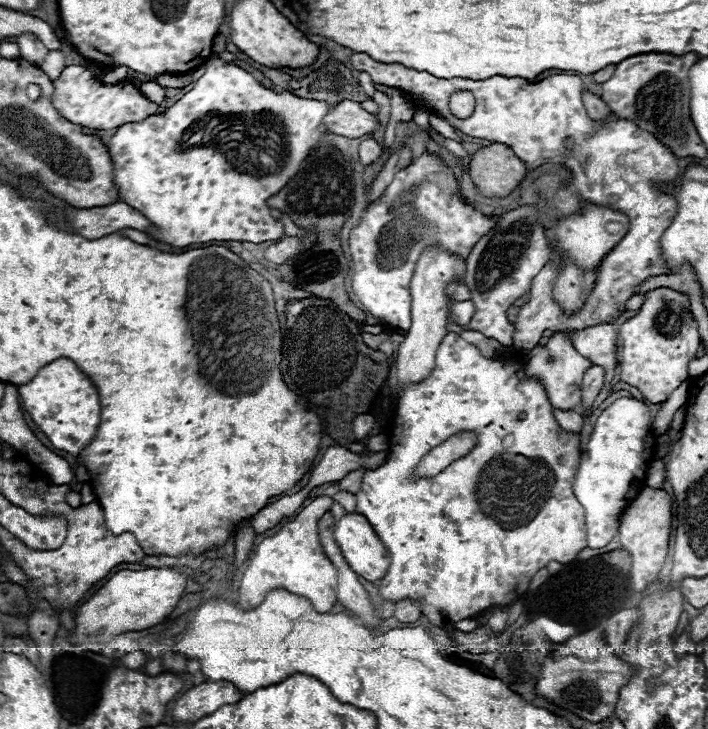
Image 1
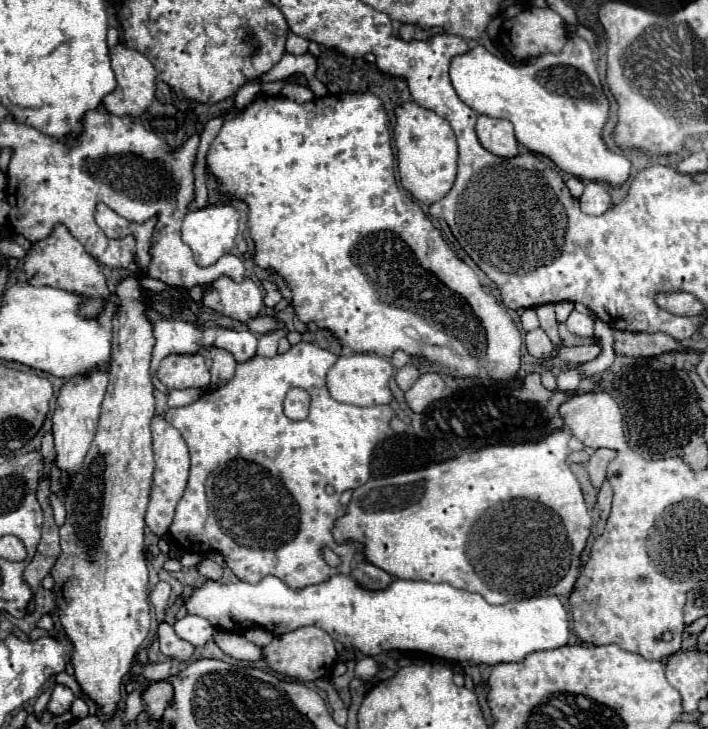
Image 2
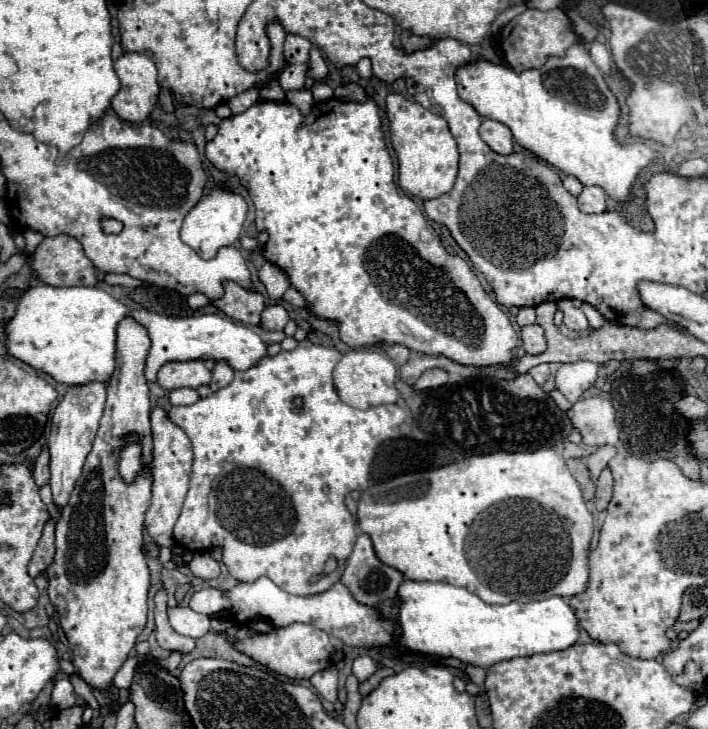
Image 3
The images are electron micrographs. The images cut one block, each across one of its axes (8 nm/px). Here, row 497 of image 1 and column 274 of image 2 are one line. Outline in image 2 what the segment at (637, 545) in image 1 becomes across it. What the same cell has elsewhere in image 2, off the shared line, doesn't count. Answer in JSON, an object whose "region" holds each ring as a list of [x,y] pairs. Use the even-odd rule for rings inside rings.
{"region":[[[304,626],[300,630],[294,630],[292,634],[284,634],[280,638],[274,638],[270,642],[270,646],[266,646],[262,650],[264,650],[264,660],[268,666],[272,666],[282,676],[296,678],[300,682],[330,676],[332,668],[336,664],[336,648],[334,648],[332,638],[316,626]]]}

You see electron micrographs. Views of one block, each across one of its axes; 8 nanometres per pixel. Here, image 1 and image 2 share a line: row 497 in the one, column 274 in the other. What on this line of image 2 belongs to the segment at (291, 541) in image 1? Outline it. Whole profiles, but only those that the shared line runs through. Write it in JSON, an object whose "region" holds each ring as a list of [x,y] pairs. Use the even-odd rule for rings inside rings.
{"region":[[[268,316],[258,318],[258,320],[250,320],[248,322],[248,328],[252,332],[256,332],[256,334],[266,334],[270,330],[276,330],[276,320],[274,318],[268,318]]]}

